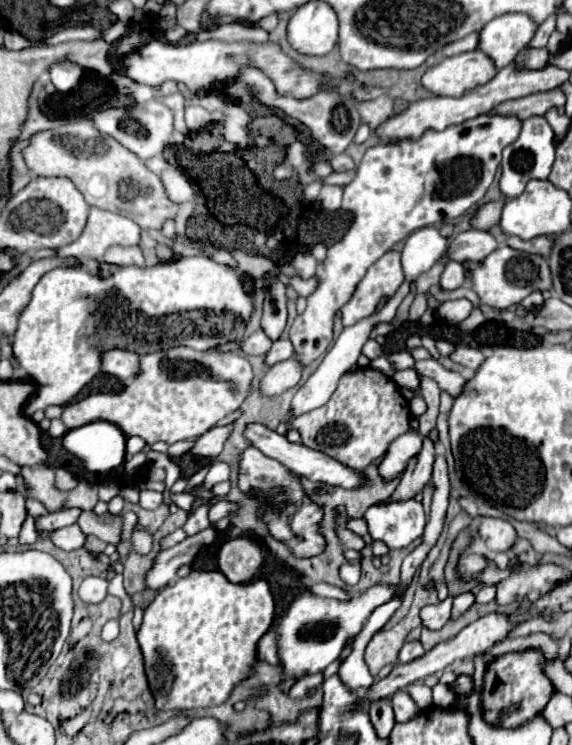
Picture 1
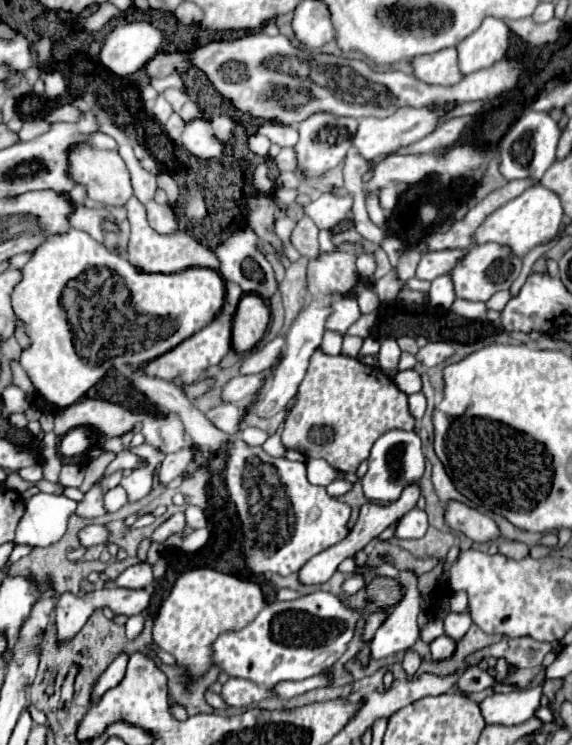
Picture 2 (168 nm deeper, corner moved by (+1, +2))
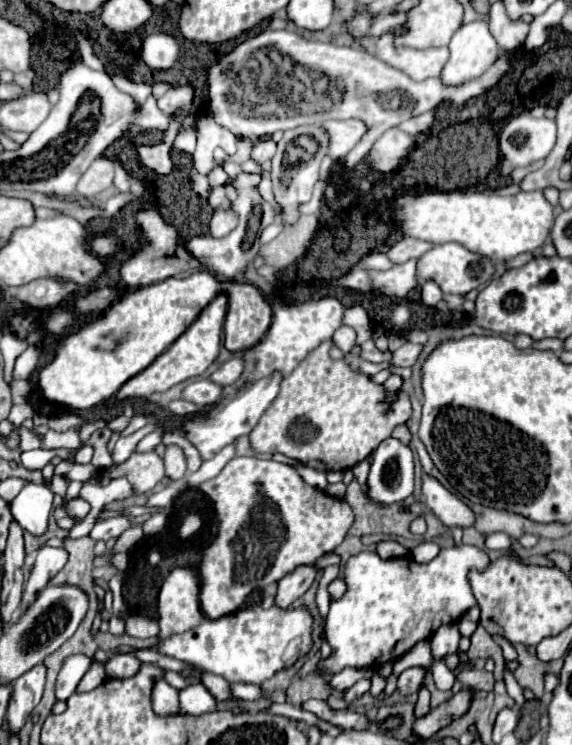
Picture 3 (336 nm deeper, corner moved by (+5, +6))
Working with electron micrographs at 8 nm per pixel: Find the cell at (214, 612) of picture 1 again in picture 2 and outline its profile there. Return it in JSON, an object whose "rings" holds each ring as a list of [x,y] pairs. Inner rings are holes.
{"rings":[[[208,568],[188,570],[178,576],[170,596],[160,606],[154,618],[152,636],[154,642],[164,652],[170,652],[180,666],[186,666],[190,674],[200,676],[212,666],[212,662],[208,662],[208,642],[212,642],[220,630],[236,630],[236,626],[252,622],[264,606],[260,586],[252,580],[242,580],[234,574],[222,574]]]}

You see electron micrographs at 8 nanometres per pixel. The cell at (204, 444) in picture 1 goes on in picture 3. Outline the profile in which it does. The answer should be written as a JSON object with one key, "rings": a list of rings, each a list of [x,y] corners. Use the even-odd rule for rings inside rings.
{"rings":[[[134,452],[118,468],[112,468],[112,474],[110,476],[112,478],[126,476],[132,482],[136,494],[138,492],[148,492],[158,482],[162,482],[162,478],[164,478],[164,460],[156,452],[148,452],[148,454]]]}

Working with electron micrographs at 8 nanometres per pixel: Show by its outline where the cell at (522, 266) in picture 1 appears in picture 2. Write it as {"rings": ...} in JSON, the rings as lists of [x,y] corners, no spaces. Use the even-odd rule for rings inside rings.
{"rings":[[[472,244],[466,252],[466,256],[448,272],[448,276],[454,282],[454,292],[458,298],[464,300],[476,300],[486,302],[494,292],[506,290],[512,286],[512,282],[520,274],[522,260],[516,258],[510,250],[504,250],[504,246],[492,246],[492,244]]]}

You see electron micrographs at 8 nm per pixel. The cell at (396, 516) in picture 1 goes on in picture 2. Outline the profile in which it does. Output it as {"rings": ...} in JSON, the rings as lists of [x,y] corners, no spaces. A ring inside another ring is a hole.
{"rings":[[[410,510],[400,518],[400,524],[396,528],[398,538],[422,538],[428,530],[428,518],[424,510]]]}

